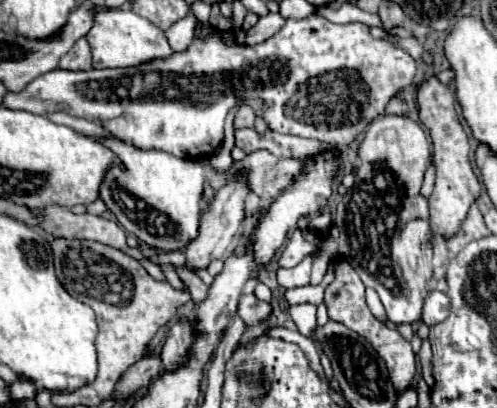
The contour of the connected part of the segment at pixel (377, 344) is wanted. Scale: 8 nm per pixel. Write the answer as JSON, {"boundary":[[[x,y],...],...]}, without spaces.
{"boundary":[[[340,255],[336,261],[332,261],[332,271],[334,271],[334,281],[326,287],[324,291],[324,303],[328,309],[328,317],[332,321],[340,321],[344,323],[348,329],[356,331],[358,335],[362,335],[374,349],[376,353],[384,359],[390,379],[396,387],[396,391],[406,391],[412,385],[412,377],[414,377],[414,353],[412,353],[412,345],[398,333],[398,329],[390,329],[384,323],[380,323],[368,309],[366,305],[366,287],[362,283],[362,279],[358,277],[358,273],[354,273],[352,265]]]}

